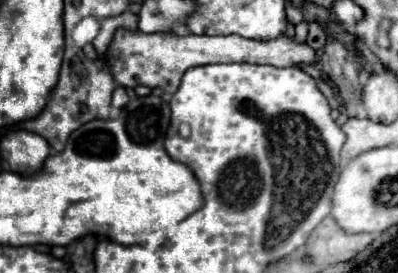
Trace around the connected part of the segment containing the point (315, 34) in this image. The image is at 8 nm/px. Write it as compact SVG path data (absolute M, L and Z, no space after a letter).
M310 21L308 25L309 31L306 42L318 43L318 49L320 49L326 42L326 33L317 22Z

